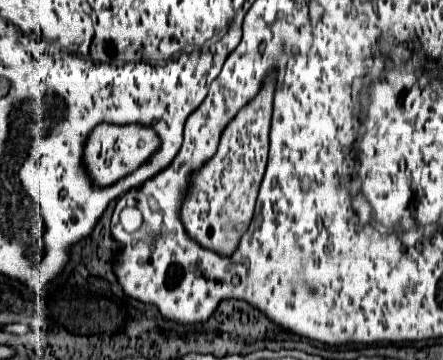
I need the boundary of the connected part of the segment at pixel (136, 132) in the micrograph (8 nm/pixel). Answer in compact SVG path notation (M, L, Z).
M99 124L87 140L85 146L85 166L91 174L93 182L99 186L109 186L121 176L133 172L139 164L143 164L159 146L157 134L139 124L127 124L127 126L111 126L111 124Z

